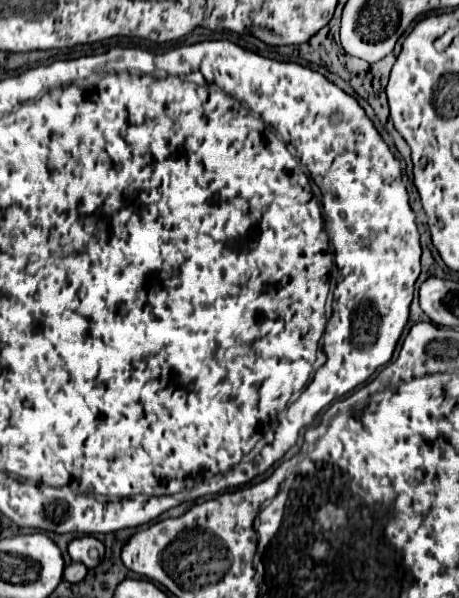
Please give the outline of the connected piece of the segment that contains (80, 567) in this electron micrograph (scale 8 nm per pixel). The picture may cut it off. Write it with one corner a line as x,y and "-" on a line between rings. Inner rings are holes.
72,562
70,566
66,566
64,568
64,580
68,580
68,582
82,582
84,580
84,576
86,576
86,572
88,572
88,568
84,566
84,564
80,564
80,562

